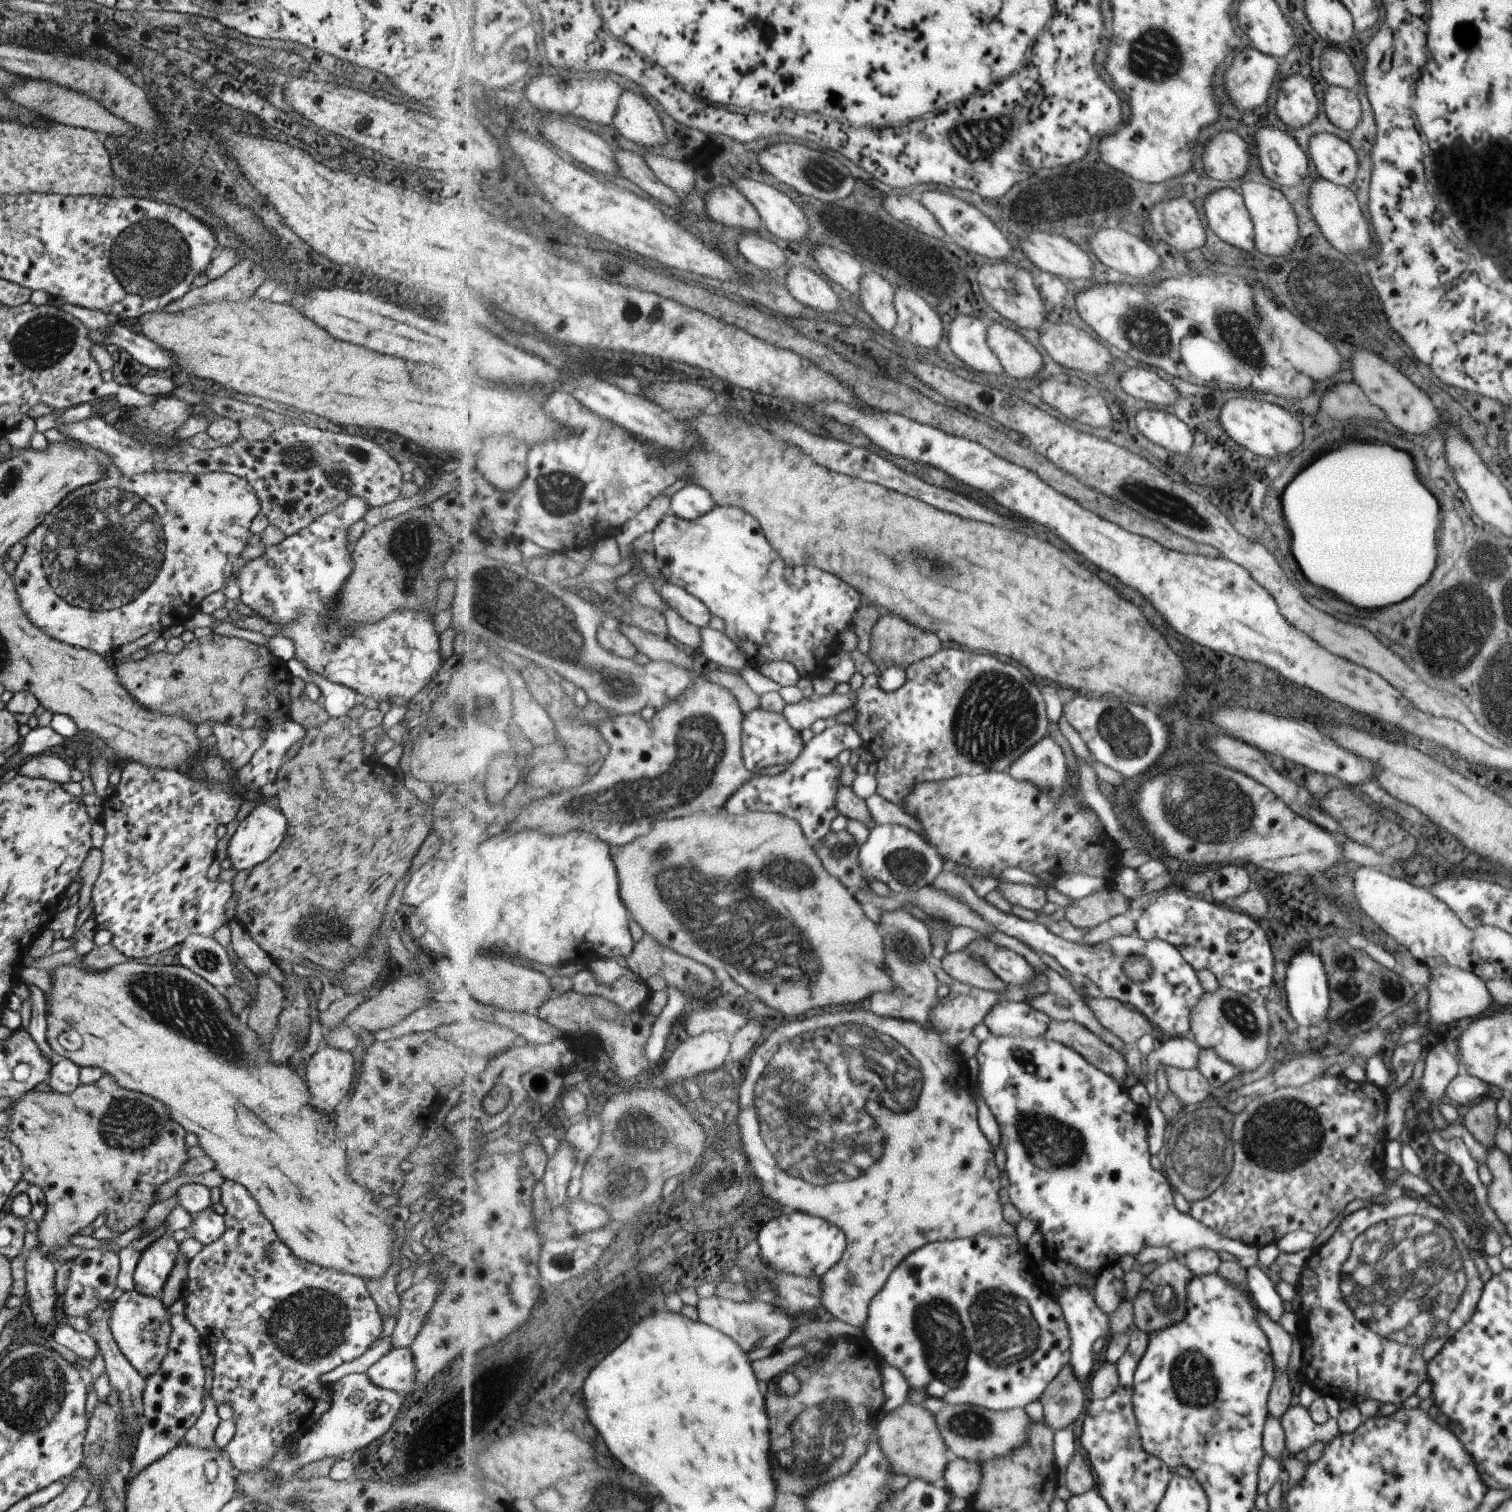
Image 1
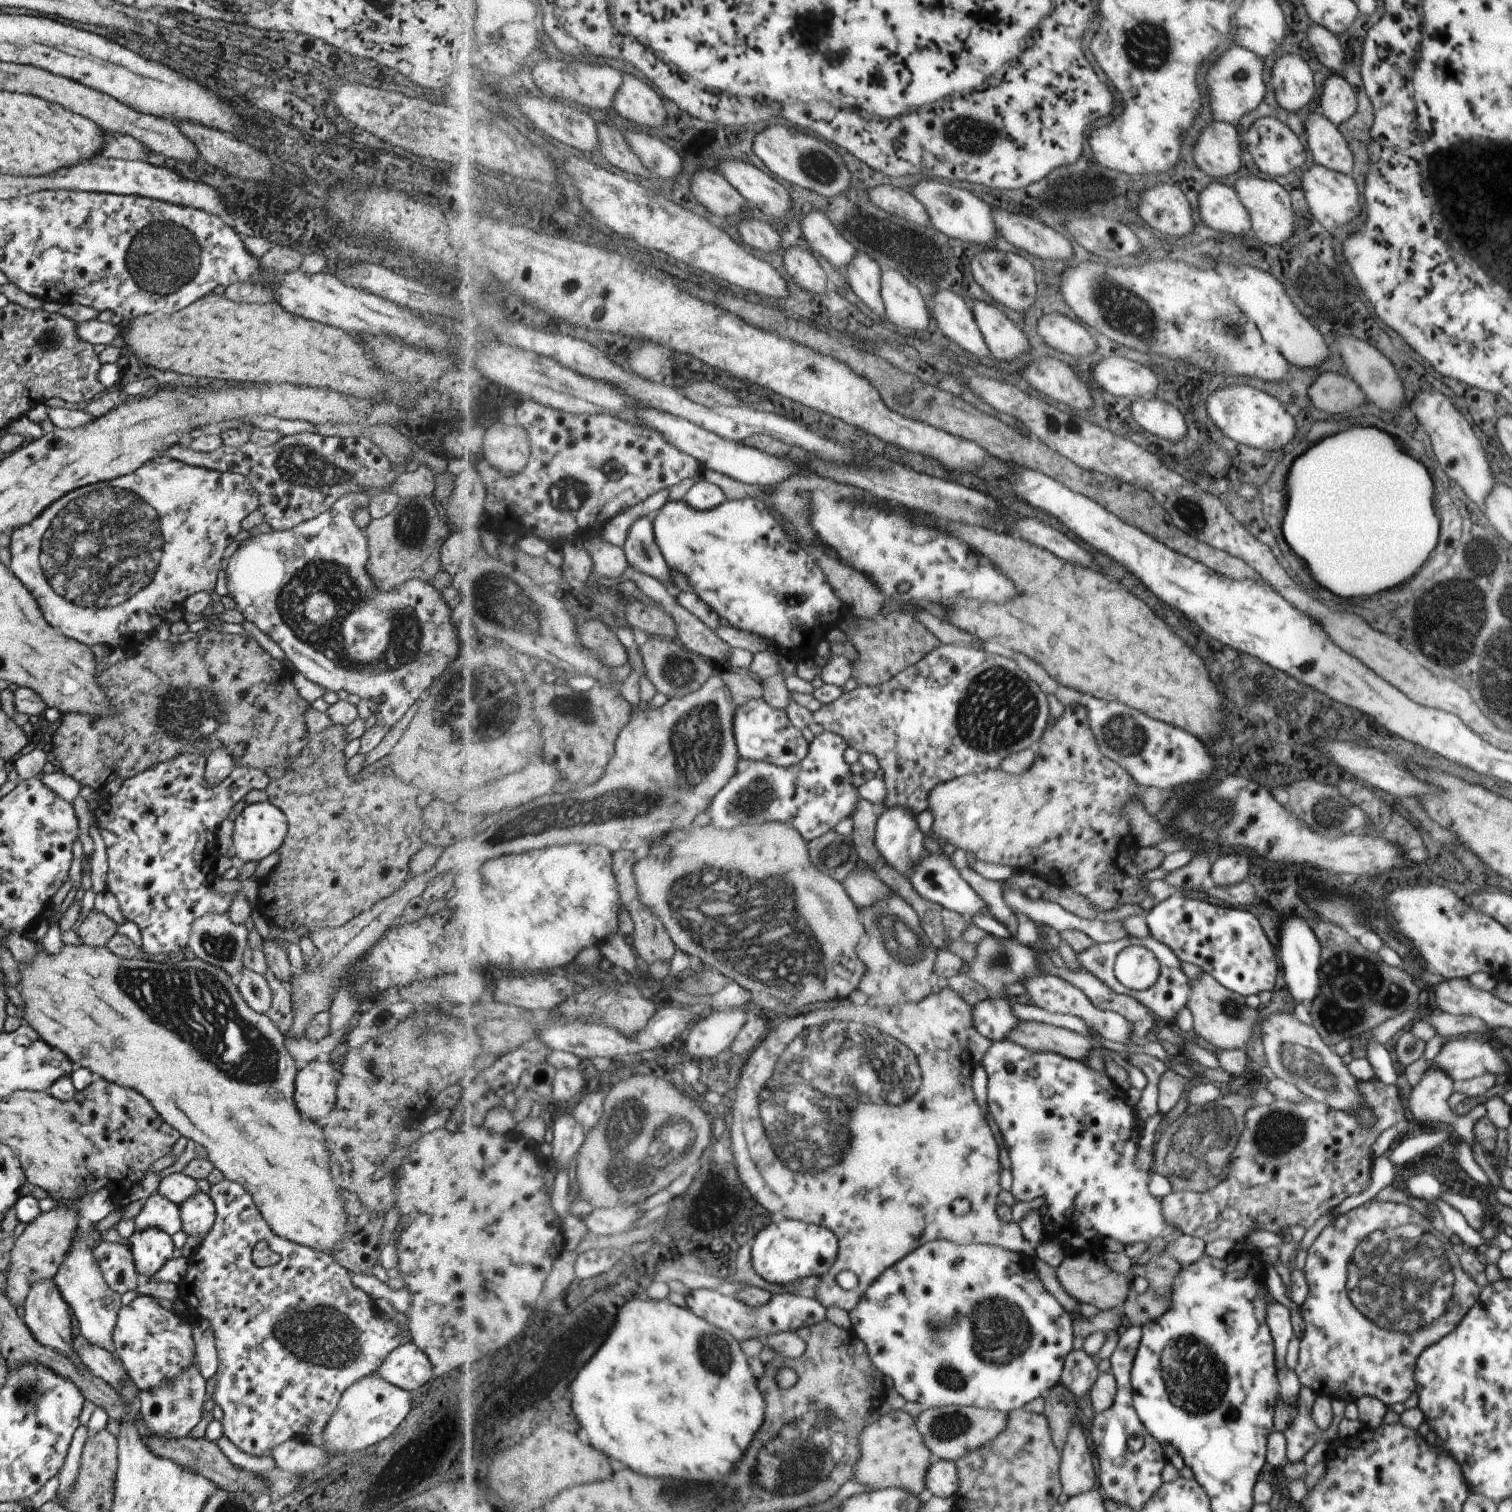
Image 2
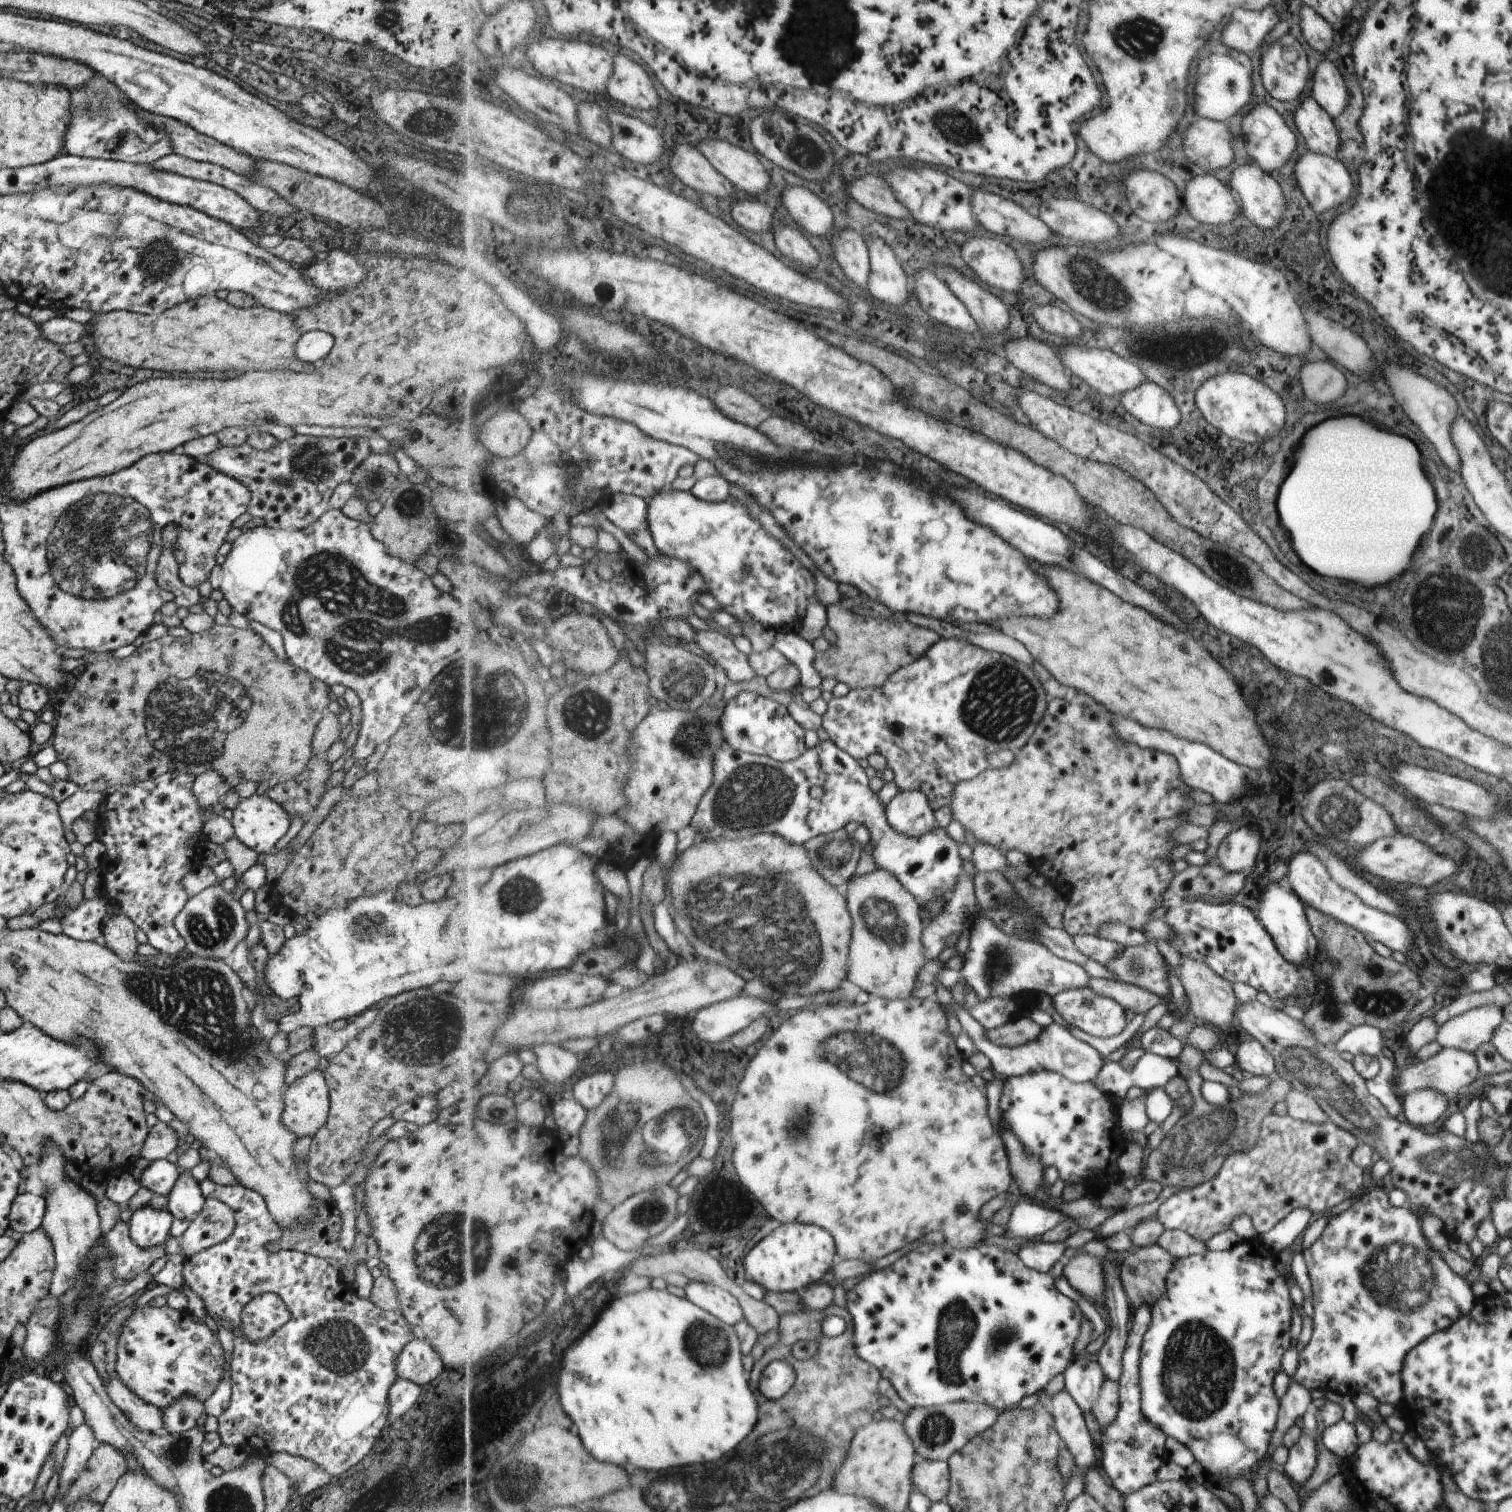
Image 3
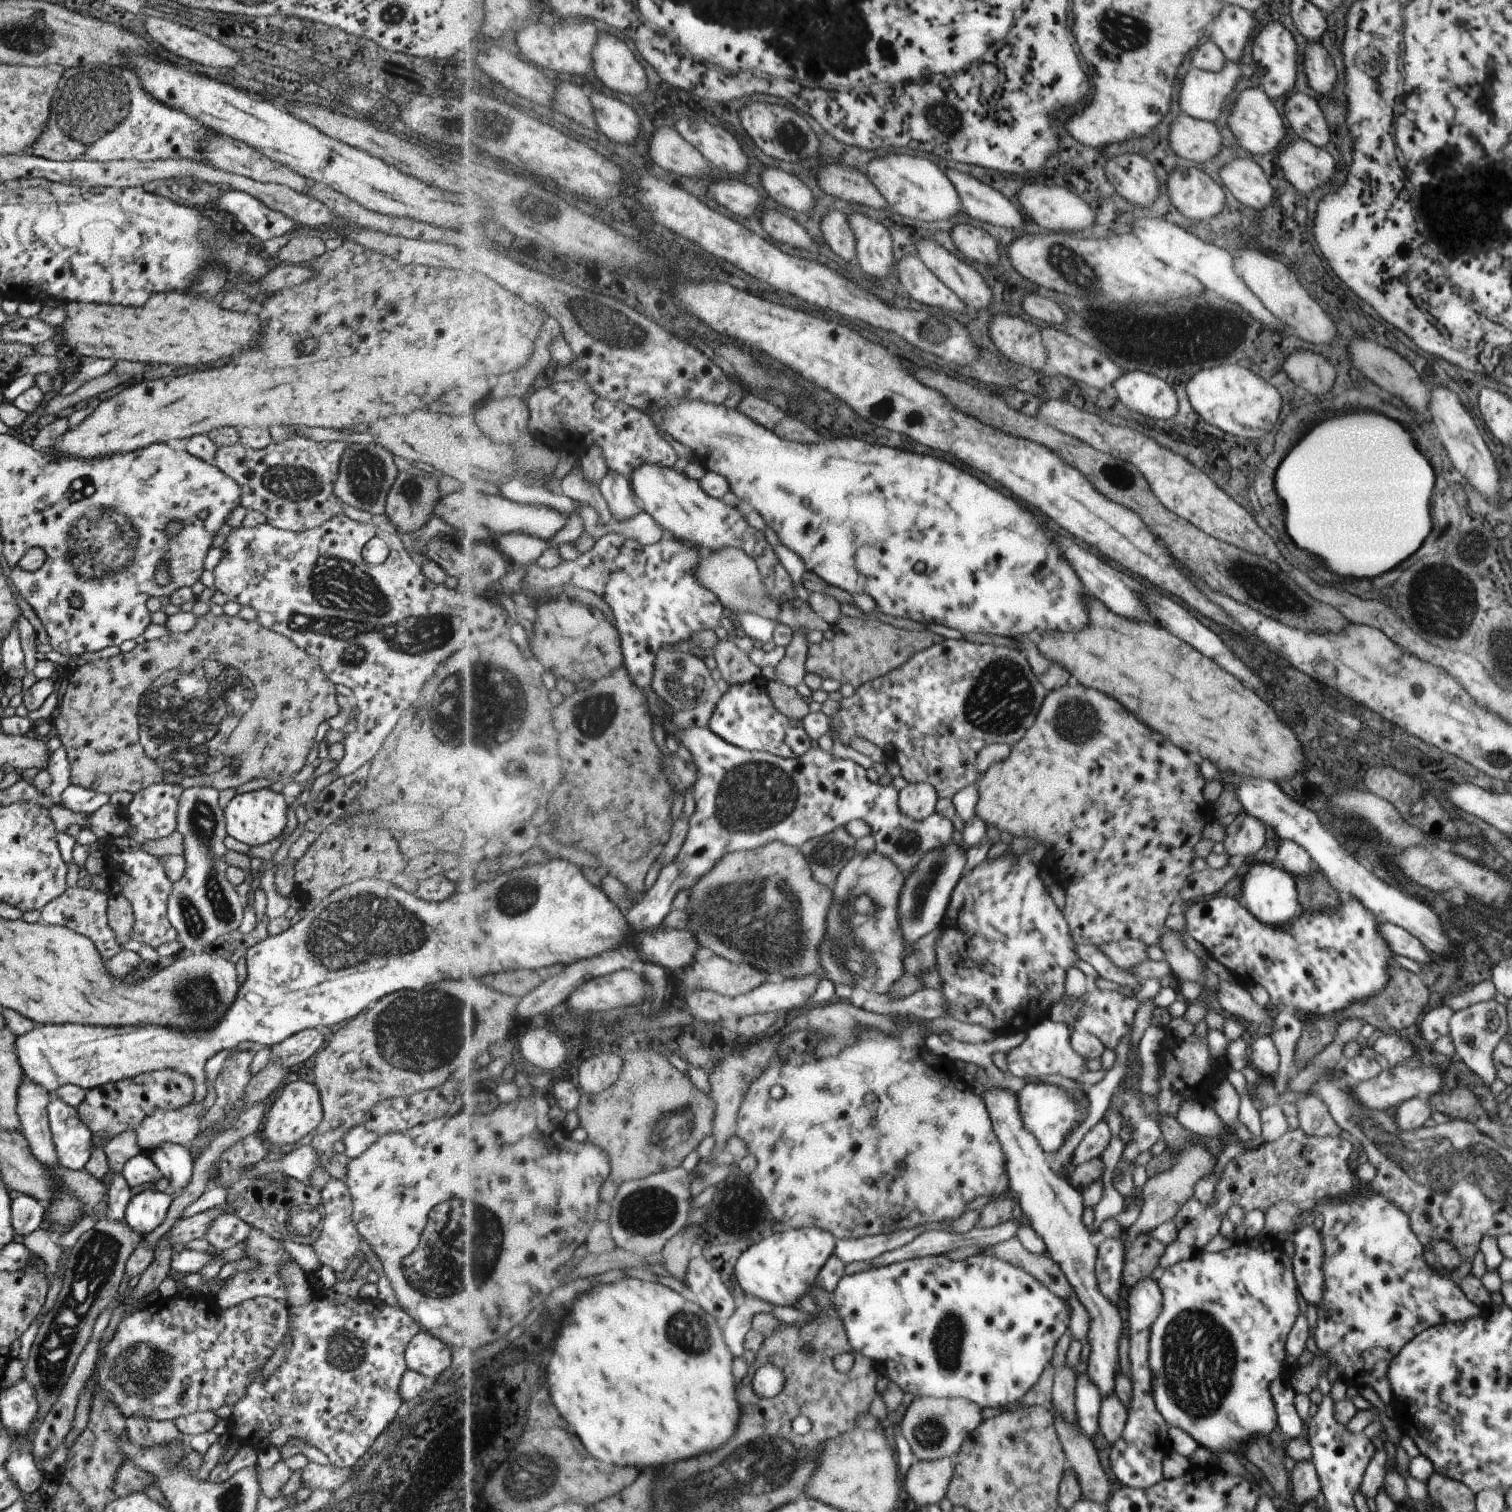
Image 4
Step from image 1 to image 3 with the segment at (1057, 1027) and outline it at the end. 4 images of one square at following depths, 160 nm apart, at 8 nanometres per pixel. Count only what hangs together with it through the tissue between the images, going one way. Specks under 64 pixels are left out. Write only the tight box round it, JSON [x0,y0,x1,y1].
[986,1017,1043,1047]

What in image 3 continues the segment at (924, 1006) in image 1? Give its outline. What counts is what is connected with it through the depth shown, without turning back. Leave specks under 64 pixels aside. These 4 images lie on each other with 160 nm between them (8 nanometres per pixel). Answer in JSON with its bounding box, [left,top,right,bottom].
[844,868,929,999]

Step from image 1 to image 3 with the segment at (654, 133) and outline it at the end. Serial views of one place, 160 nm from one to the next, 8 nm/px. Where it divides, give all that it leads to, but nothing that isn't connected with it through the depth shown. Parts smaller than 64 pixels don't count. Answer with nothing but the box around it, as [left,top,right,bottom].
[605,54,661,110]

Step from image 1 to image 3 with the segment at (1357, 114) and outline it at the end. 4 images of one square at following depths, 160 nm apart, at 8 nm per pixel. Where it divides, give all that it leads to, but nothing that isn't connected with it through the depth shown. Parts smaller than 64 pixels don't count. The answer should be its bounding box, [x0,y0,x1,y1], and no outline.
[1310,59,1348,117]

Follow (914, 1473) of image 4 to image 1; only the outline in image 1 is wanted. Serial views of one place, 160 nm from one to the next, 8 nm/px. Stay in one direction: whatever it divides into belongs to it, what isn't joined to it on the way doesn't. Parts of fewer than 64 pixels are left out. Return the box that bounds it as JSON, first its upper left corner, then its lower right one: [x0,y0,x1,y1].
[943,1458,983,1501]

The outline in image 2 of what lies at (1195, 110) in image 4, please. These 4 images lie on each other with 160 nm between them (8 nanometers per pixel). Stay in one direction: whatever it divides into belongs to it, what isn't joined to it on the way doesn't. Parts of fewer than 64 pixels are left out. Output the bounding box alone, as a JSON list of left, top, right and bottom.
[1205,44,1265,123]

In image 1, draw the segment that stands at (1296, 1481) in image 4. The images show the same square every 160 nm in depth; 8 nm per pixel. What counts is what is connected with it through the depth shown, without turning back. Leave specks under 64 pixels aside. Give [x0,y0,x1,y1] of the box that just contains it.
[1279,1405,1337,1456]

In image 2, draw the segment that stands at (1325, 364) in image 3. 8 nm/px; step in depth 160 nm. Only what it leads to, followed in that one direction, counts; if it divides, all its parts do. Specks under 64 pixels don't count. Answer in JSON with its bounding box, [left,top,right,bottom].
[1306,371,1364,414]

